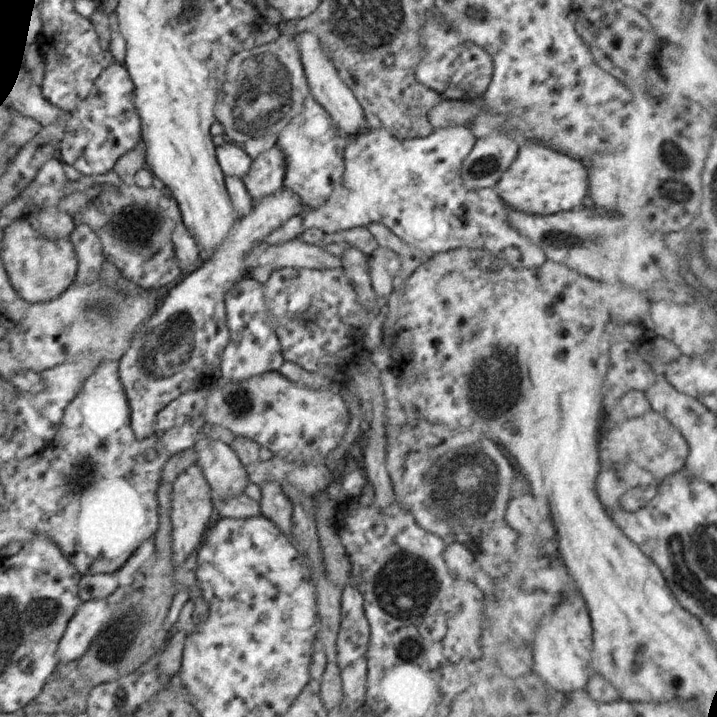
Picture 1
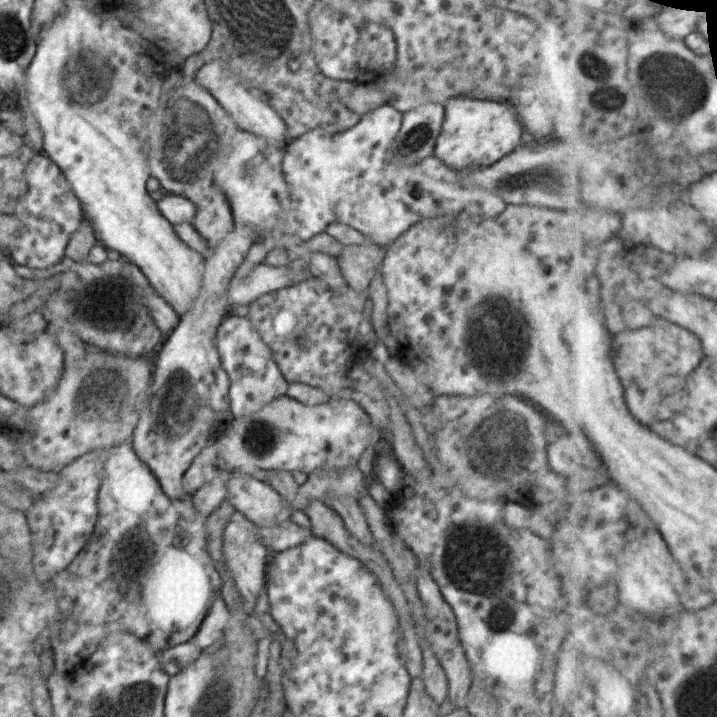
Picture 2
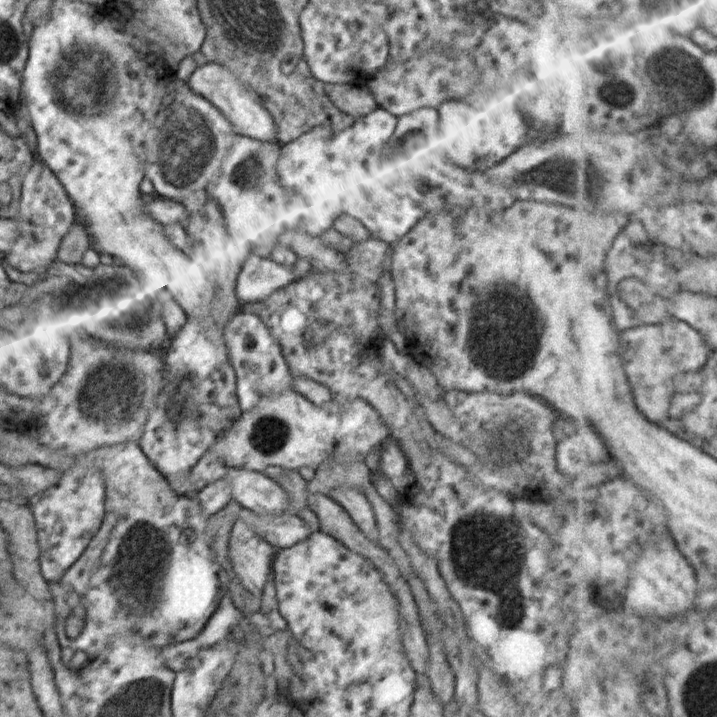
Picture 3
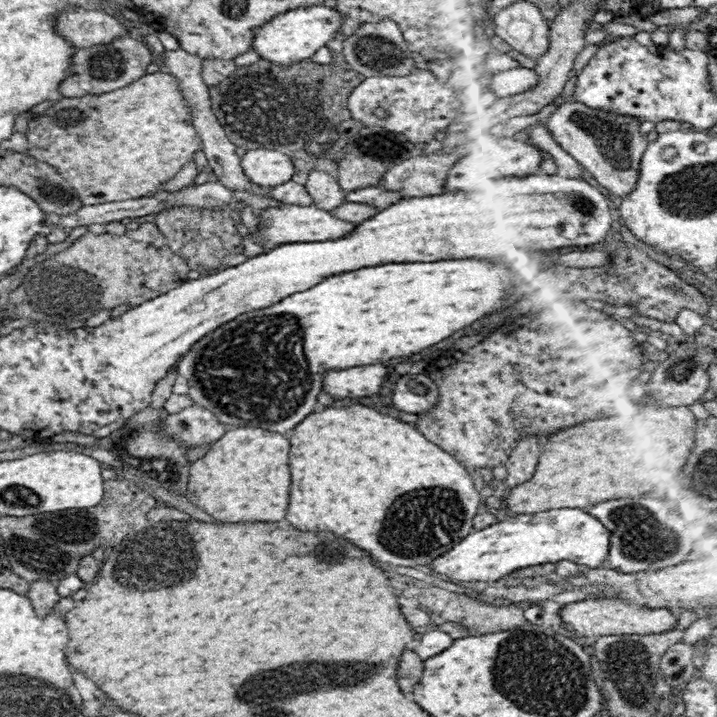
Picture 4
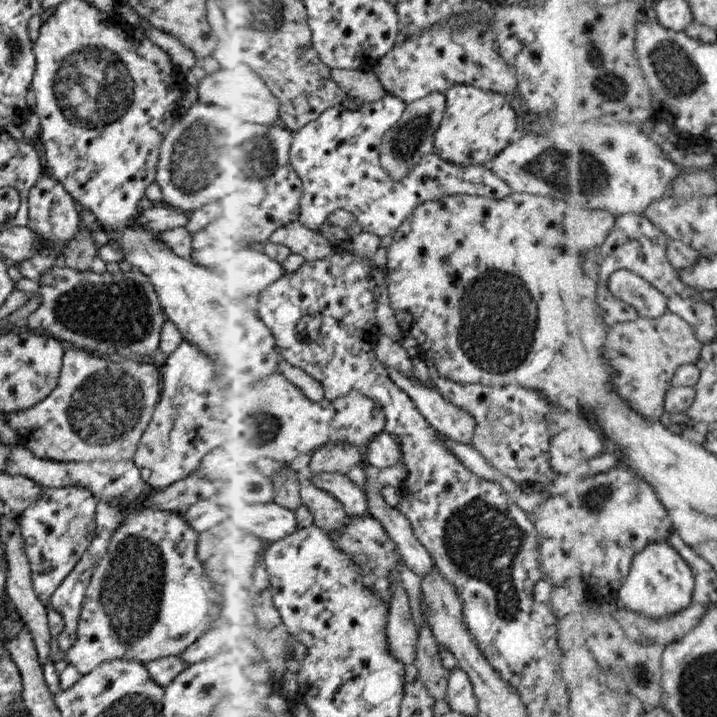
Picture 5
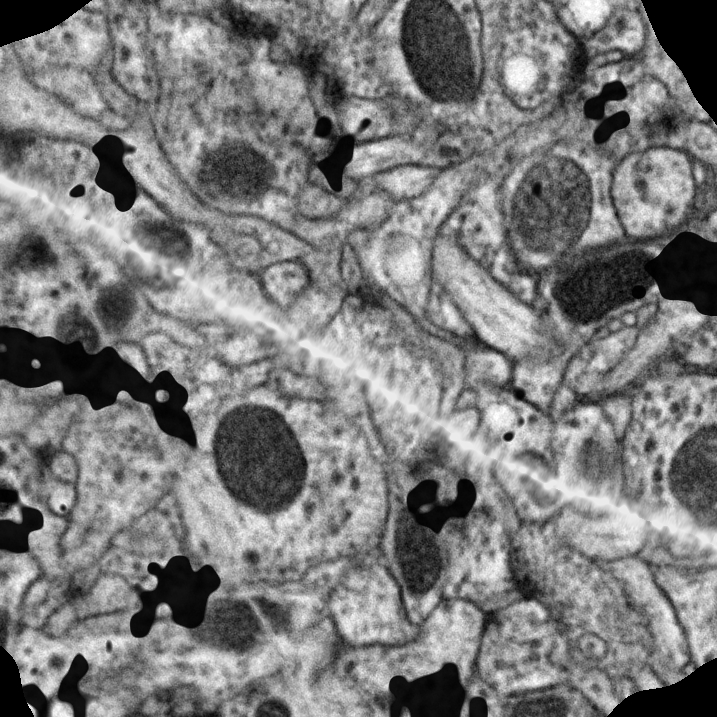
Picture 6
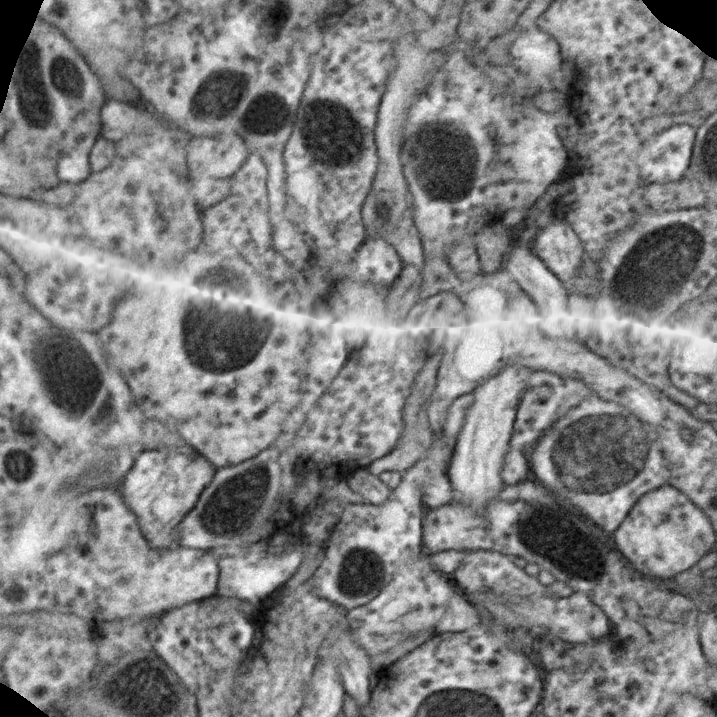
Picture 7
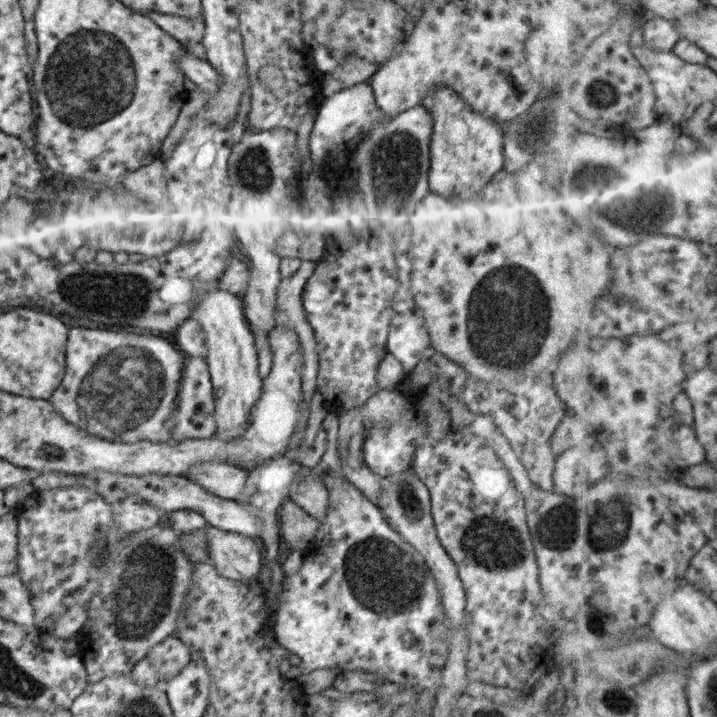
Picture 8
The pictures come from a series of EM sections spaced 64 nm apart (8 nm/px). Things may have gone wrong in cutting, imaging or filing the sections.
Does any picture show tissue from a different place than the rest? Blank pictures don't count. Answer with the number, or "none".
4

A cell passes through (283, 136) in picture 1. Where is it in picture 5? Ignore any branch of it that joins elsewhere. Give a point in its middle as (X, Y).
(259, 193)

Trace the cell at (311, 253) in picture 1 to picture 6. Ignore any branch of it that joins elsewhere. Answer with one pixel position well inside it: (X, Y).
(492, 366)

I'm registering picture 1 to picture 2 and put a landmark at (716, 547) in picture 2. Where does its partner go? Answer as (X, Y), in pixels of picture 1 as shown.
(639, 649)

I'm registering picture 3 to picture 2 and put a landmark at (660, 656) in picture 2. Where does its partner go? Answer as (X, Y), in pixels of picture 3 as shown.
(667, 653)

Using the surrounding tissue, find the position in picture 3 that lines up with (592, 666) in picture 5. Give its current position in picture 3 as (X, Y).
(599, 673)

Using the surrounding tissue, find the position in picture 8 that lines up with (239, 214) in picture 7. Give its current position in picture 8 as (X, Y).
(532, 427)

